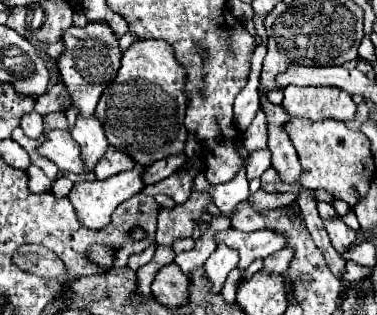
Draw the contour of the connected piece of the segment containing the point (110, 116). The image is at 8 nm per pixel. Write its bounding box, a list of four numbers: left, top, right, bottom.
[95,40,187,166]

